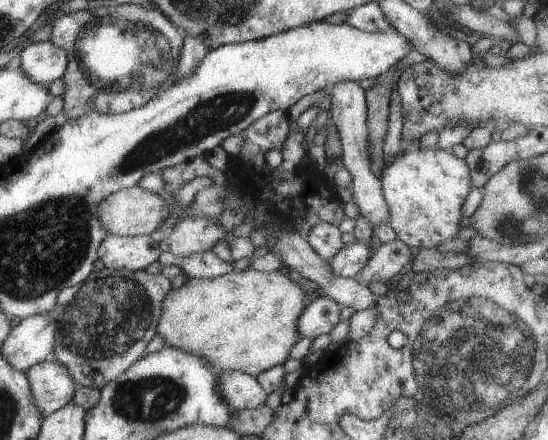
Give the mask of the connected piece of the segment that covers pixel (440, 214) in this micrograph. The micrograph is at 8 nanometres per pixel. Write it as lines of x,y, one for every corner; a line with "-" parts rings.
418,138
412,142
404,140
401,154
395,156
389,163
384,163
379,176
383,197
390,214
390,228
395,232
395,238
410,248
416,248
416,251
436,249
440,242
455,238
460,232
460,220
463,218
460,207
471,189
468,176
470,174
466,161
456,158
451,151
442,150
437,145
429,148
421,147

